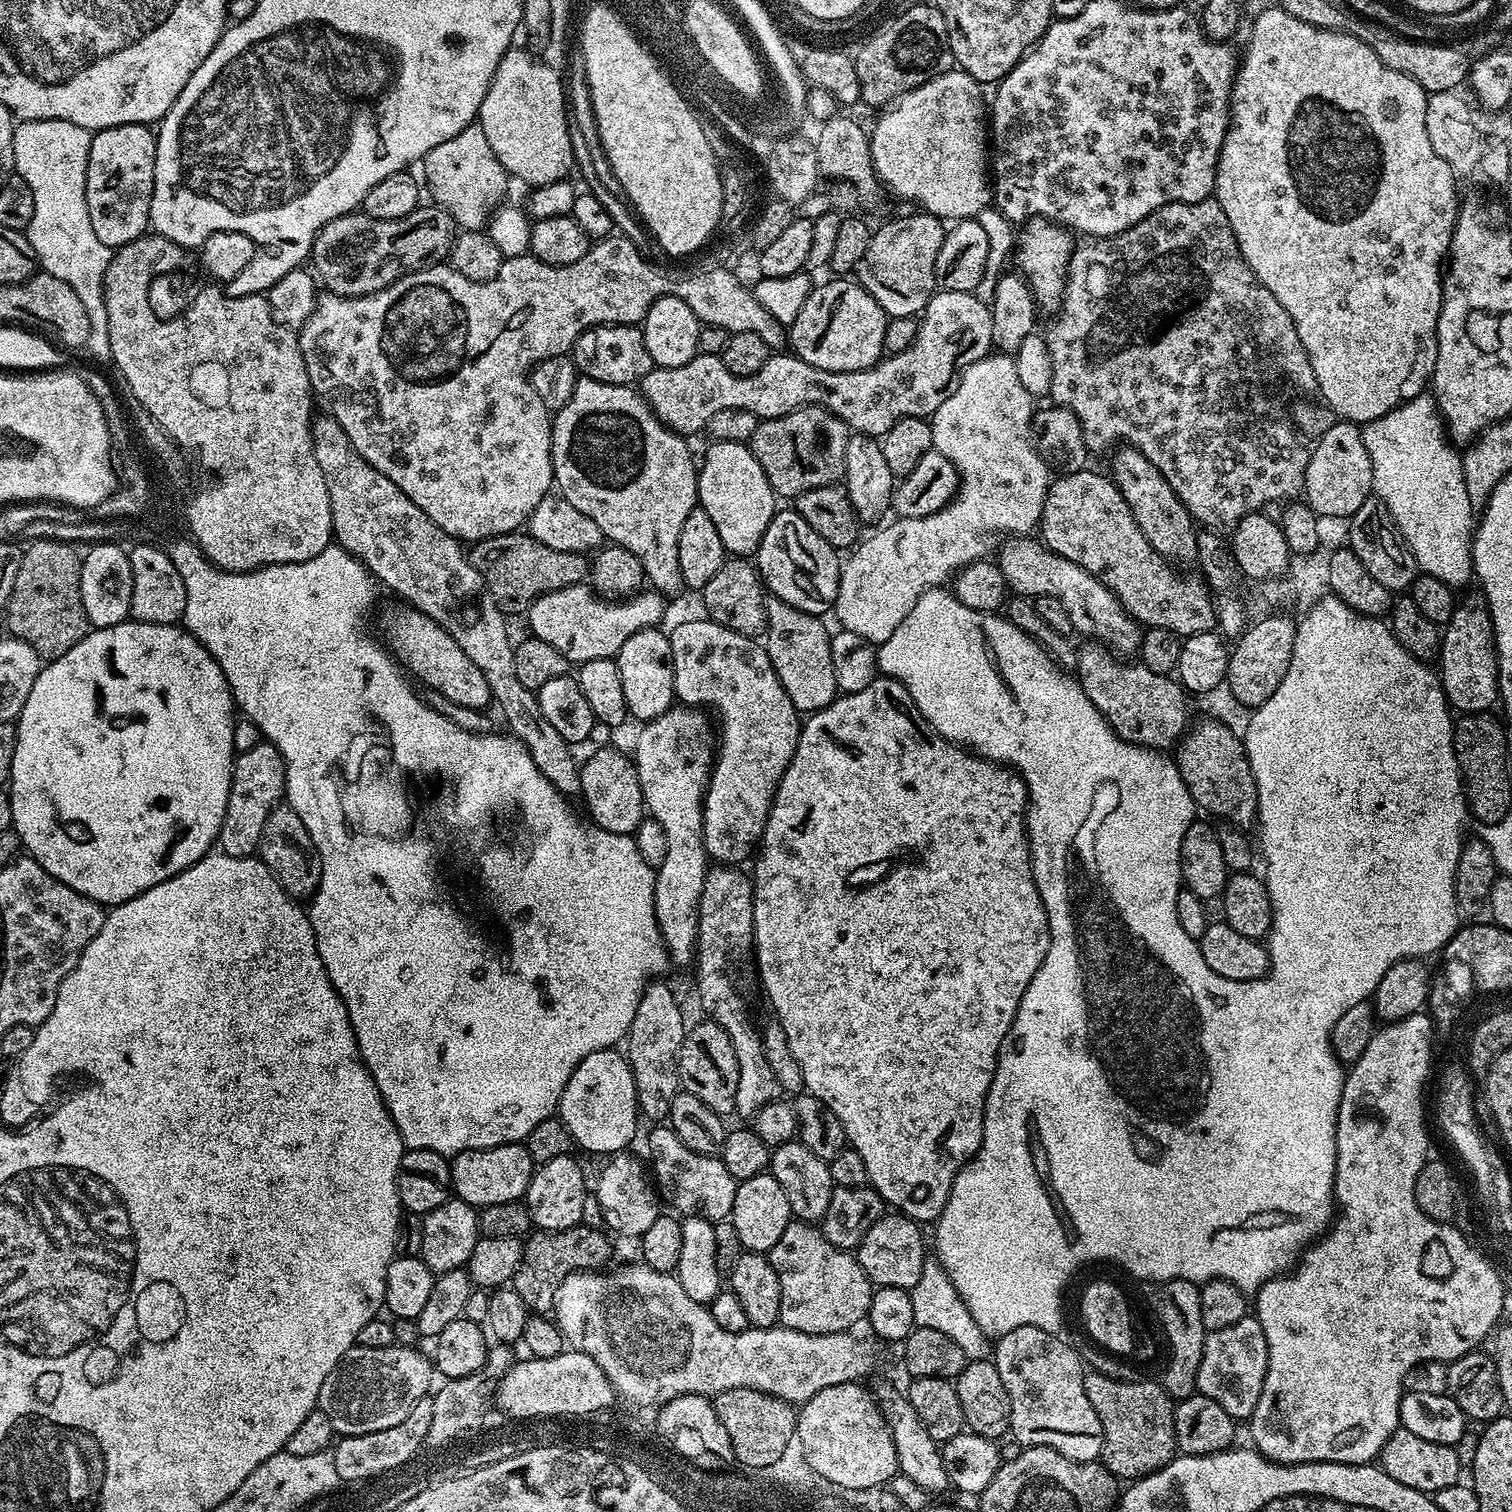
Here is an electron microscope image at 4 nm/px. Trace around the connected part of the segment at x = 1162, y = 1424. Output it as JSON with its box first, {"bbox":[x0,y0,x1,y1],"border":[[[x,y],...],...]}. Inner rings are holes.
{"bbox":[1084,1371,1177,1482],"border":[[[1089,1371],[1084,1378],[1086,1398],[1102,1422],[1104,1445],[1100,1460],[1121,1481],[1131,1482],[1165,1468],[1177,1455],[1174,1434],[1174,1401],[1163,1383],[1152,1380],[1115,1380]]]}

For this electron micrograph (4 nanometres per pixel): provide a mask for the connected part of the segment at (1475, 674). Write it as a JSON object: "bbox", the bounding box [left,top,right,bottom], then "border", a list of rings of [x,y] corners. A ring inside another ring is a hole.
{"bbox":[1438,595,1500,714],"border":[[[1483,595],[1468,596],[1457,603],[1454,614],[1450,622],[1443,629],[1442,643],[1438,653],[1440,668],[1438,675],[1440,684],[1444,688],[1444,696],[1447,698],[1449,705],[1457,713],[1467,714],[1469,712],[1486,712],[1495,705],[1498,700],[1500,691],[1500,671],[1496,665],[1496,639],[1492,633],[1492,619],[1488,613],[1488,606],[1484,602]]]}

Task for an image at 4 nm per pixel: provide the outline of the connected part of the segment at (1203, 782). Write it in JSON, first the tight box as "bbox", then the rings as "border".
{"bbox":[1174,719,1257,830],"border":[[[1203,719],[1197,726],[1193,725],[1177,743],[1174,763],[1181,779],[1187,786],[1189,799],[1199,808],[1220,818],[1228,818],[1233,827],[1241,830],[1257,821],[1257,790],[1243,739],[1235,737],[1227,725],[1216,719]]]}

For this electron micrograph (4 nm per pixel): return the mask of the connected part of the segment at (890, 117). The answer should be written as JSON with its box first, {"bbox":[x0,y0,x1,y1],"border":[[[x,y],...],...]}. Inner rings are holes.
{"bbox":[870,70,994,222],"border":[[[953,70],[936,76],[930,82],[910,90],[905,96],[901,96],[895,104],[887,110],[881,111],[876,120],[876,125],[870,128],[870,154],[872,155],[872,165],[876,171],[876,179],[880,181],[885,189],[889,188],[896,196],[901,196],[904,200],[916,204],[917,209],[923,210],[932,216],[939,216],[945,222],[959,222],[976,218],[979,212],[989,207],[994,200],[994,188],[990,183],[990,124],[986,119],[986,96],[985,89],[970,74]]]}

